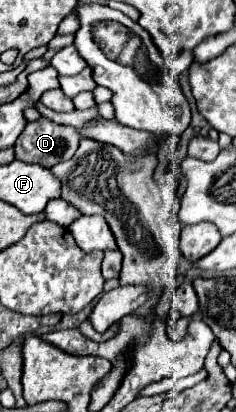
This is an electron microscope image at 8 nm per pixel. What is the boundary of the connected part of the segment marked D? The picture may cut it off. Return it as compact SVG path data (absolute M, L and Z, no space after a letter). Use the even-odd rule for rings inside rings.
M48 118L28 122L20 138L16 140L16 158L22 162L34 162L44 168L52 168L74 156L78 150L80 134L72 126L60 126Z

